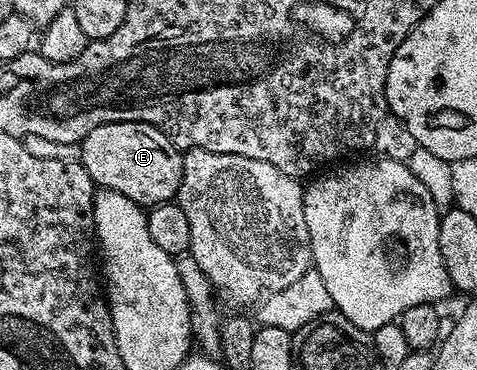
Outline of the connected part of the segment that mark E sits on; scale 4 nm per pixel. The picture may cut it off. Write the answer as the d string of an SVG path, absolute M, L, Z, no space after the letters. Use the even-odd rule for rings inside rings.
M112 122L96 126L82 139L80 162L98 188L116 190L143 206L169 204L178 195L182 181L183 153L156 126L144 122Z

